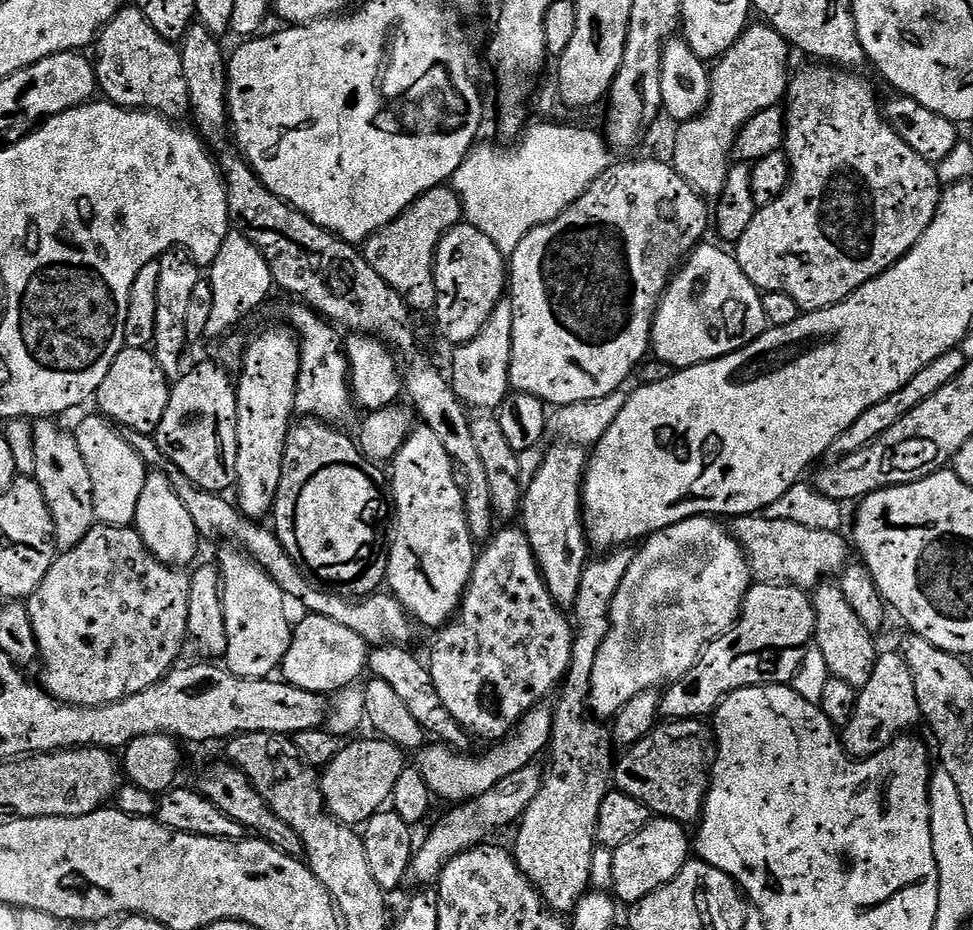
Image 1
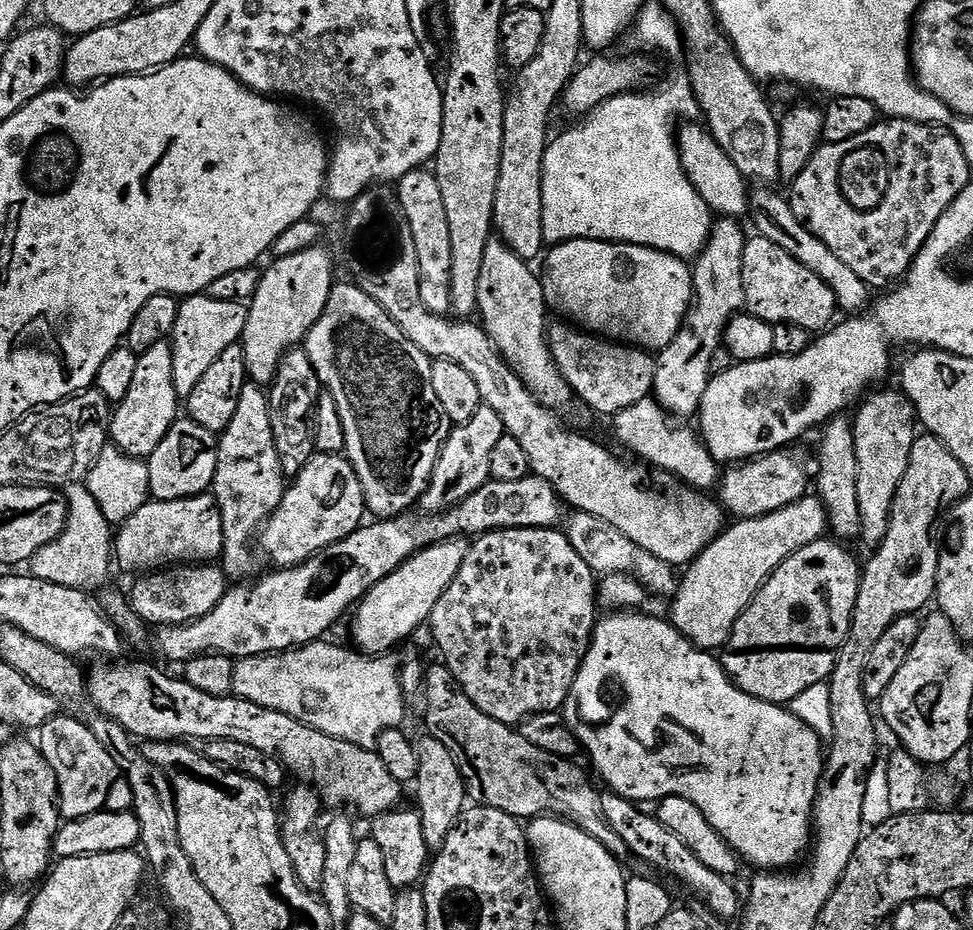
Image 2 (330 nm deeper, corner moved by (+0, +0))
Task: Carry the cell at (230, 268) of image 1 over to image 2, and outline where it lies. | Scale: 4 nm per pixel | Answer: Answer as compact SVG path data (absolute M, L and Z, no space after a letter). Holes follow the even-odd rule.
M207 294L187 297L178 310L176 325L170 337L174 354L174 388L182 398L187 398L205 376L206 370L218 362L220 355L230 346L240 344L246 330L248 304L218 302Z

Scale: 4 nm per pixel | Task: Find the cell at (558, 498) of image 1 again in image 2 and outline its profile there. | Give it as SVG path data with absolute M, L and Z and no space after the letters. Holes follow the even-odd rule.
M493 238L482 258L476 306L482 327L495 344L496 351L515 368L525 386L545 408L557 410L573 403L574 393L552 360L544 324L544 286L541 277L532 273L532 268L529 261L518 258L503 240Z

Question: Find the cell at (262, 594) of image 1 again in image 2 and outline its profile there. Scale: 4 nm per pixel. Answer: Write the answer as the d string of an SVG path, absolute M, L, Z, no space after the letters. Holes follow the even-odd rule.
M245 383L238 410L230 426L218 440L218 466L212 479L211 495L216 497L222 514L224 554L222 567L229 577L248 576L256 568L252 539L257 539L272 511L284 497L286 477L270 426L268 392L259 384Z

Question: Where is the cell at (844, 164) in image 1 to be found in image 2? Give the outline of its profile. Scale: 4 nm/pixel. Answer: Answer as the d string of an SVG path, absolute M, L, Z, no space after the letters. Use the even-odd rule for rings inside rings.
M759 234L753 237L745 243L742 258L742 286L746 290L744 308L747 315L757 316L771 325L793 323L794 326L804 327L808 333L823 333L838 316L834 290L830 290L818 274L802 266L802 262L790 258L782 246L774 246L770 238Z

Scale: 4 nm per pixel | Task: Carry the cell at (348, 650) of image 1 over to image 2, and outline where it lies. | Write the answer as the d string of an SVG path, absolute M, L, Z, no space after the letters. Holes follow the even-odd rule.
M464 538L432 544L416 552L402 567L394 570L394 574L371 588L363 600L355 605L351 617L355 647L369 656L383 656L396 650L407 636L414 635L420 624L427 625L432 619L434 606L438 606L438 598L446 594L446 586L454 582L454 574L462 570L469 547L469 541Z

